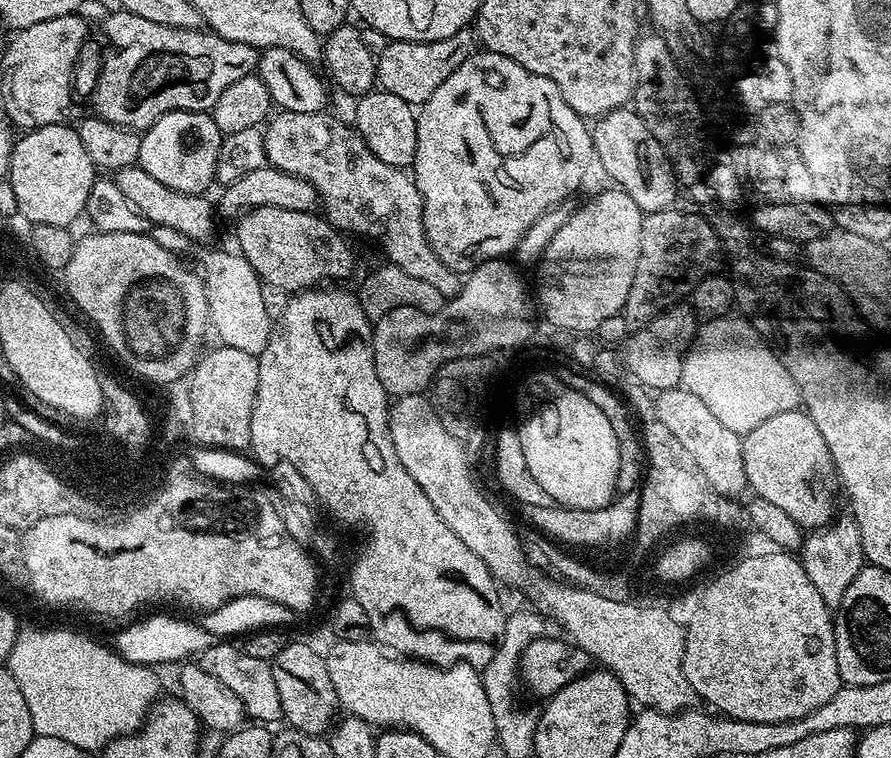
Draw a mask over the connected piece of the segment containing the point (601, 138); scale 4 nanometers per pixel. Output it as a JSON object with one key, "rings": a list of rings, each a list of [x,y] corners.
{"rings":[[[625,106],[607,112],[605,116],[597,116],[590,131],[592,150],[598,164],[600,160],[601,170],[612,179],[609,181],[615,187],[630,194],[630,198],[638,202],[641,212],[661,212],[664,208],[673,207],[677,203],[678,177],[672,161],[666,158],[660,142],[652,139],[646,122],[642,122],[636,111]]]}

